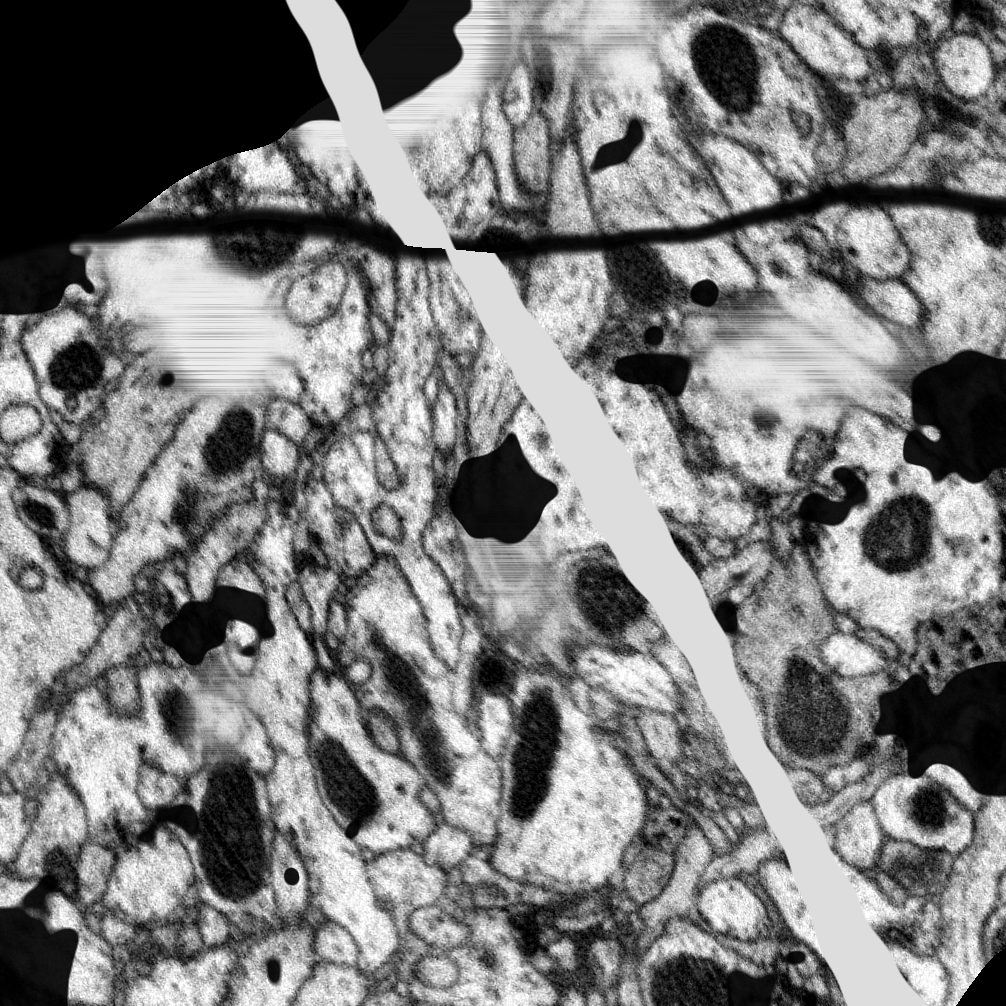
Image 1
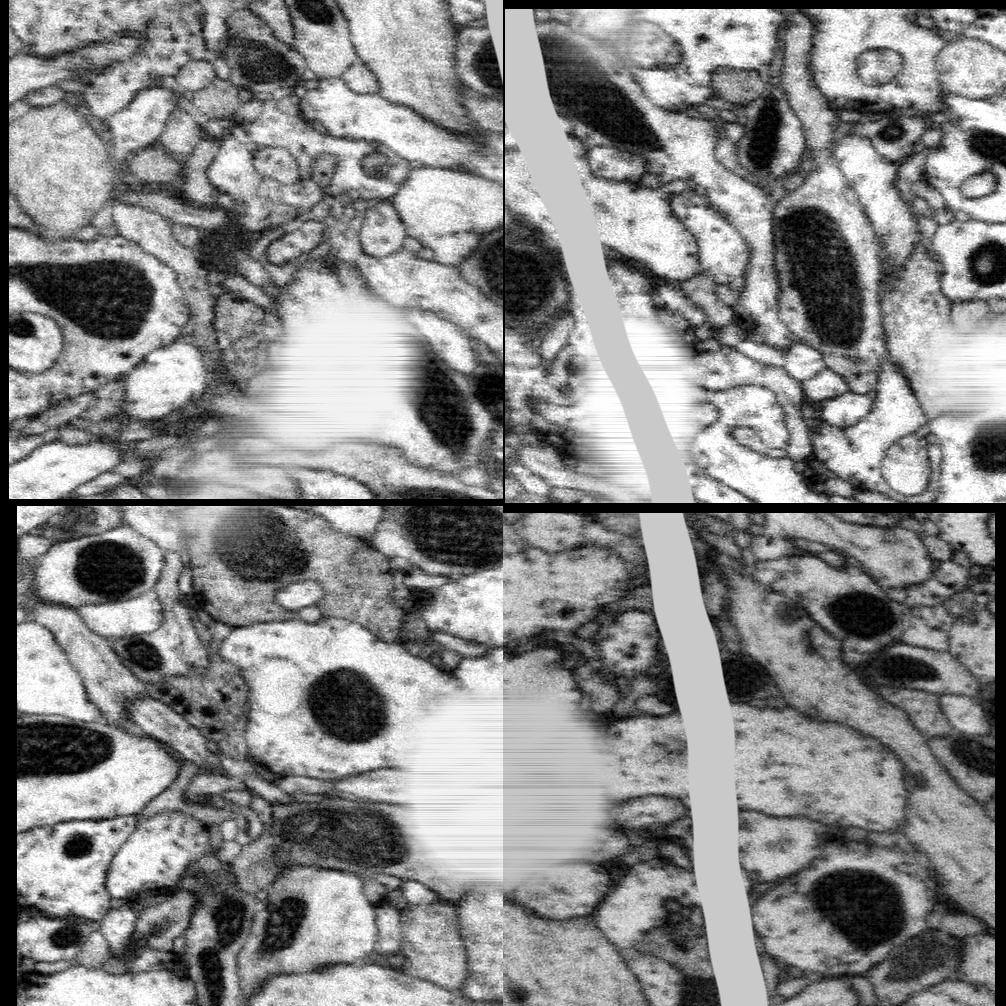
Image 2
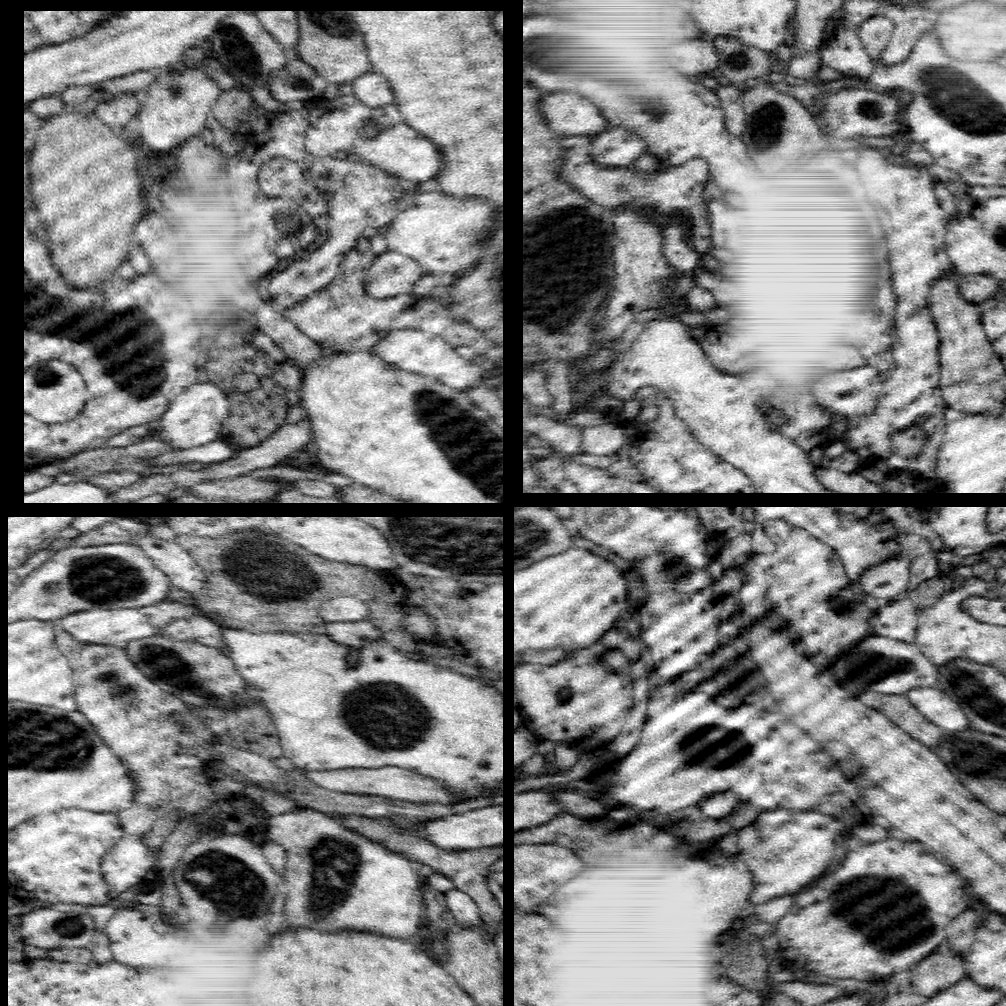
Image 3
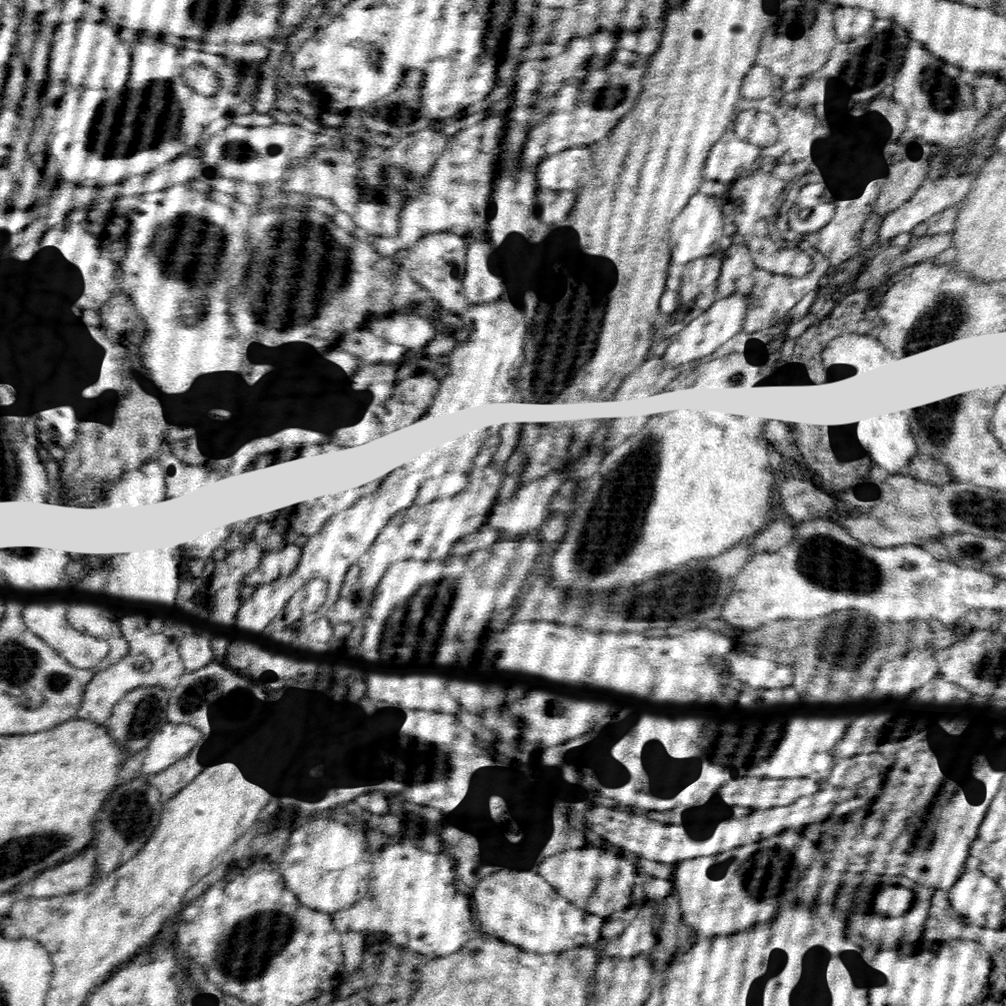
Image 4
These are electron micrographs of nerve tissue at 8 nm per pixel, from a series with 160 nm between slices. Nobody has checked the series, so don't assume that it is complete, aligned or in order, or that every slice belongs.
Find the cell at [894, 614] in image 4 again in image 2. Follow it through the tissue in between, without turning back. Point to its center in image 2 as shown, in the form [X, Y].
[354, 510]

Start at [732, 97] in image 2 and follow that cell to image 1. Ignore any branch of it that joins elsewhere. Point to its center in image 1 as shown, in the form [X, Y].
[124, 698]

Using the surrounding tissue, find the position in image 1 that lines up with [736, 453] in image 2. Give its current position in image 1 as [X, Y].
[400, 465]

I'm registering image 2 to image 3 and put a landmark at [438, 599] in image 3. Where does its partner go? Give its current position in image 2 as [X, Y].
[403, 581]

